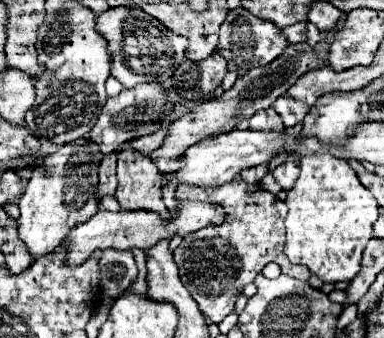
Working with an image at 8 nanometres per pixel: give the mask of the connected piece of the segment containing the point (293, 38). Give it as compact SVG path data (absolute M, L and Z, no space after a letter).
M301 21L301 23L289 25L283 29L283 33L289 39L289 43L303 43L303 41L307 41L307 23Z

